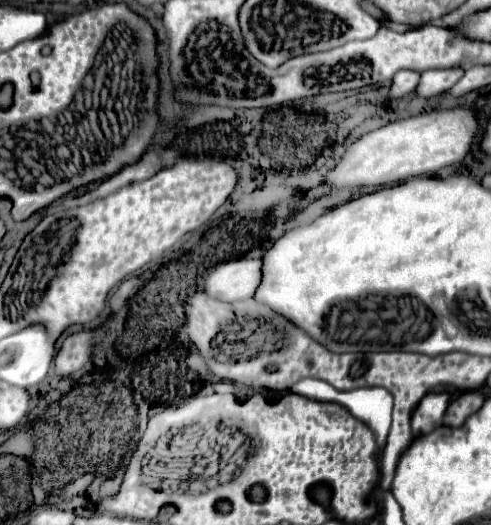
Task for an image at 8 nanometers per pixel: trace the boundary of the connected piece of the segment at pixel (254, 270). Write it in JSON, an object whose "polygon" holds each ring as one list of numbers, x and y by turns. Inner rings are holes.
{"polygon":[[260,259,226,261,210,271,204,291,218,301,240,301,254,295,260,281]]}

